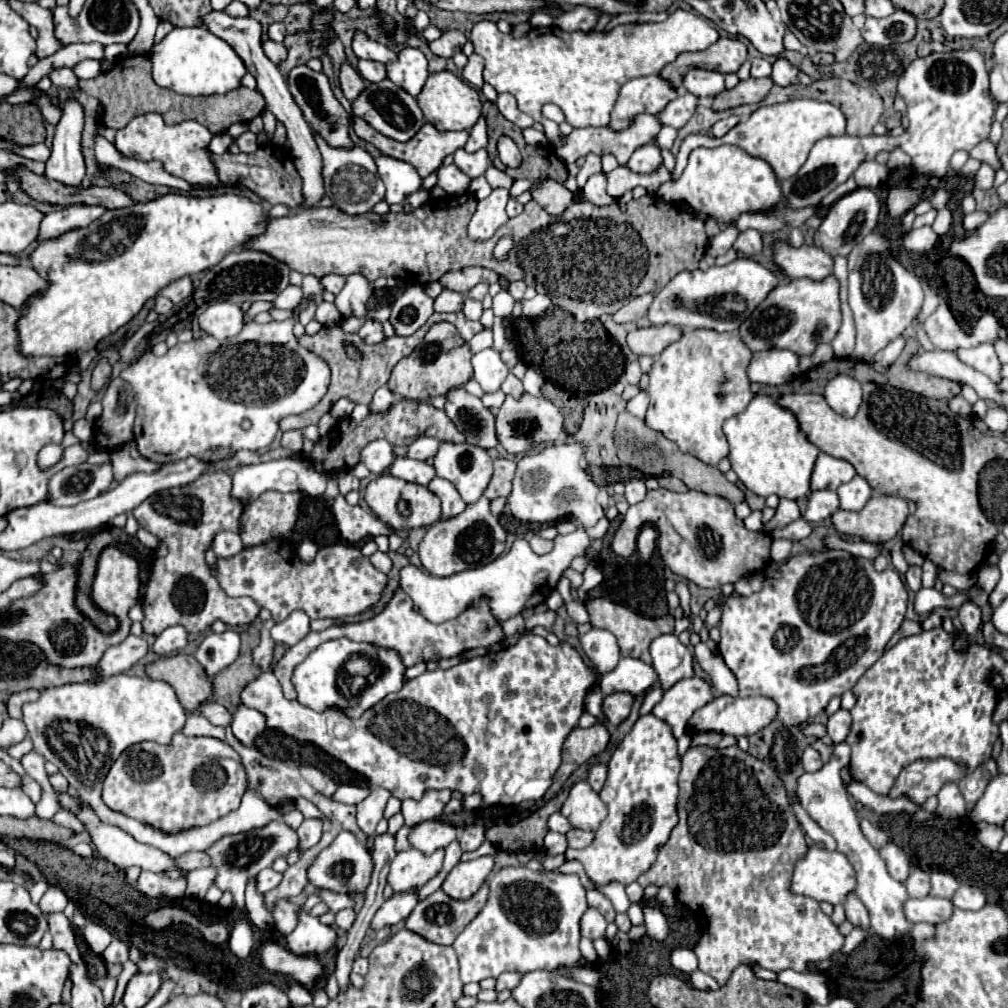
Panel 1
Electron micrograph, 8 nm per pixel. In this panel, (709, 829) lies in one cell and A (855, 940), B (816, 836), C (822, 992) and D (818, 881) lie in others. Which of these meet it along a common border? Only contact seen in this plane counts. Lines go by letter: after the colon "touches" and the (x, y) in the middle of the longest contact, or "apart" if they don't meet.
A: touches (842, 944)
B: touches (799, 822)
C: touches (793, 969)
D: touches (791, 880)

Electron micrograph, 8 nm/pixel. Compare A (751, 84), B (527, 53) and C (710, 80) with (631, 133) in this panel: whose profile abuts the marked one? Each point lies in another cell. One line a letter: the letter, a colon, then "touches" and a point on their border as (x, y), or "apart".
A: apart
B: touches (590, 126)
C: apart

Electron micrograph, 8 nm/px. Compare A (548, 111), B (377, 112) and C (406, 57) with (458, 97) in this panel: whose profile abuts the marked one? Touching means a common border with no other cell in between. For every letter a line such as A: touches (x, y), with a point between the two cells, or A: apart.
A: apart
B: touches (420, 109)
C: touches (422, 85)

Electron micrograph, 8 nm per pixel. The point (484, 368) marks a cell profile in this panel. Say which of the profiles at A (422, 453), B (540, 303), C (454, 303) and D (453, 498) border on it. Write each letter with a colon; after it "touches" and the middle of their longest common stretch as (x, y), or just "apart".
A: apart
B: apart
C: apart
D: apart

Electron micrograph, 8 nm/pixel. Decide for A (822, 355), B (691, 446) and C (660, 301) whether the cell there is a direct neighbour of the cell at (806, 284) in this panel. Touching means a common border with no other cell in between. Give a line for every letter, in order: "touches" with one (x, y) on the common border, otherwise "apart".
A: touches (819, 343)
B: touches (743, 341)
C: touches (759, 304)

